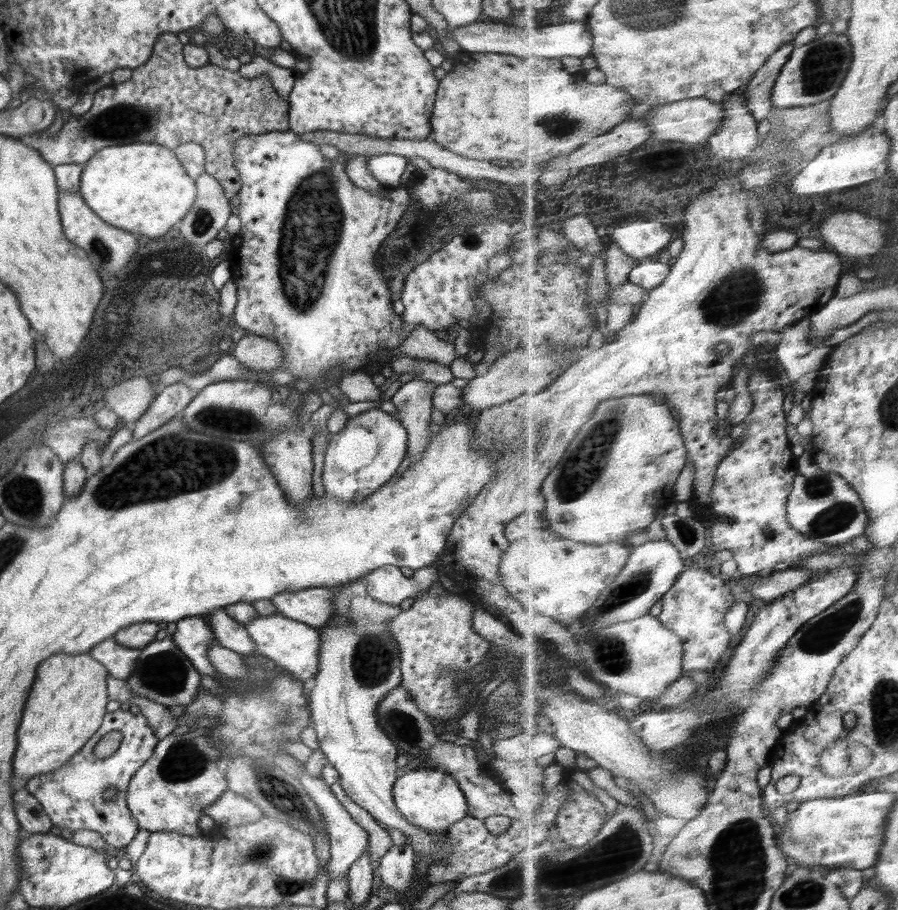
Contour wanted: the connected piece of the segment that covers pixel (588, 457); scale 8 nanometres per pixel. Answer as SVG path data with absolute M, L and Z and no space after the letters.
M626 395L610 398L596 410L594 418L582 428L580 436L570 446L566 458L562 458L558 470L549 474L542 493L547 499L548 529L560 538L568 538L582 544L609 545L626 543L636 530L645 530L656 522L656 510L664 502L666 486L676 483L689 464L689 447L681 431L681 422L674 409L665 401L658 402L651 395Z

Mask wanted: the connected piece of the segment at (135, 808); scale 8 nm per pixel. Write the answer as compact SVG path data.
M188 731L184 734L175 735L174 733L170 733L168 736L162 738L161 741L158 741L156 747L154 747L154 752L150 755L150 758L144 762L144 764L134 773L134 776L130 779L128 790L127 790L127 804L130 812L132 813L132 818L138 823L139 829L148 830L150 833L152 832L178 832L180 834L186 834L187 836L192 836L193 838L197 838L198 836L202 836L203 834L207 835L208 833L204 833L200 827L198 826L199 817L204 812L205 808L208 808L210 804L214 804L221 796L228 790L227 784L227 759L222 757L222 753L218 751L218 747L206 737L206 735L202 733L198 733L197 731Z

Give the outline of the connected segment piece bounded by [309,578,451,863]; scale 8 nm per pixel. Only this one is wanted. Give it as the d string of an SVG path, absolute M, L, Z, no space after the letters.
M363 578L331 588L334 589L334 614L326 626L318 629L321 632L318 672L309 685L310 719L317 734L319 749L339 772L339 784L346 796L350 796L358 806L362 806L386 830L398 830L406 836L407 845L416 853L416 857L420 856L422 860L432 863L446 861L451 858L451 850L445 846L445 842L439 842L439 836L445 836L445 832L439 835L417 827L404 819L404 815L396 807L392 787L396 782L396 770L399 767L396 764L398 748L378 726L378 703L382 702L390 689L394 689L402 681L400 650L388 630L388 621L400 614L401 608L370 598Z

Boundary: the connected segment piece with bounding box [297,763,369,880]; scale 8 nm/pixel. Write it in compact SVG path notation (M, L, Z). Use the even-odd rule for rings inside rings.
M302 763L302 773L297 779L302 784L302 788L308 792L308 796L314 800L314 804L318 806L318 812L320 812L322 822L326 826L325 830L330 836L330 860L327 864L327 870L331 879L346 878L348 870L365 854L369 846L369 836L350 817L348 811L332 793L332 789L320 777L310 776L304 769L304 765L305 763Z

